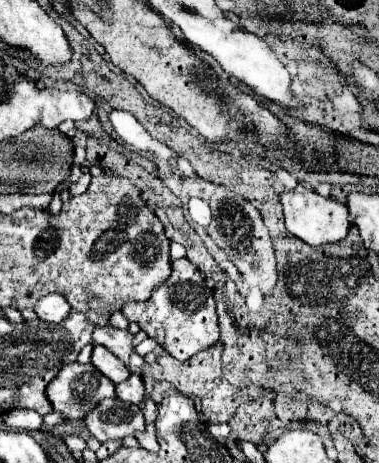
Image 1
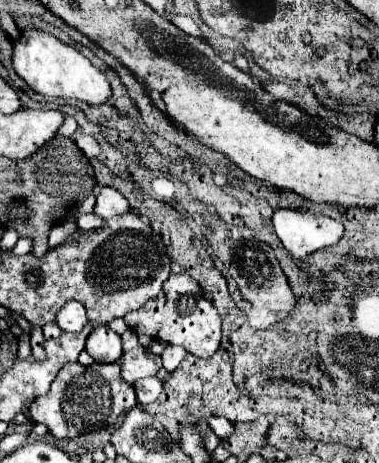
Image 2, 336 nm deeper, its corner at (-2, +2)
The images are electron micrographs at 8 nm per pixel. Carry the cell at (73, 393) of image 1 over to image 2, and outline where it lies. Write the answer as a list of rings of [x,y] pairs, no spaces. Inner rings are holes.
[[[72,362],[60,370],[56,380],[52,382],[48,394],[36,398],[30,406],[30,414],[36,422],[48,426],[48,430],[56,438],[76,438],[84,432],[92,432],[98,428],[108,428],[118,422],[118,418],[128,412],[136,404],[134,388],[124,382],[120,376],[120,364],[98,364],[82,366],[80,362]]]

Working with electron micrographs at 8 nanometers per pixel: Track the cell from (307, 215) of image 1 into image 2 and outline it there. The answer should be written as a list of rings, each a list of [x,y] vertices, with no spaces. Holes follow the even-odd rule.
[[[280,208],[272,220],[280,242],[294,258],[306,258],[320,248],[334,246],[344,232],[342,222],[298,208]]]

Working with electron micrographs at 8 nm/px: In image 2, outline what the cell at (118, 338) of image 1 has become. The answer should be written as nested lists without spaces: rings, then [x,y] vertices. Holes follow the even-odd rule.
[[[142,346],[130,352],[124,352],[120,364],[122,364],[122,378],[128,384],[134,384],[136,380],[146,376],[154,376],[162,368],[160,356],[152,354],[148,348],[142,348]]]

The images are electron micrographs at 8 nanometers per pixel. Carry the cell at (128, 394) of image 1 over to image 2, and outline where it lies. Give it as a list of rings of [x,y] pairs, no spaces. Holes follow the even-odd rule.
[[[150,376],[150,378],[142,378],[134,384],[134,390],[136,390],[136,396],[138,396],[138,402],[142,406],[154,402],[160,392],[162,392],[162,382],[156,378],[156,376]]]

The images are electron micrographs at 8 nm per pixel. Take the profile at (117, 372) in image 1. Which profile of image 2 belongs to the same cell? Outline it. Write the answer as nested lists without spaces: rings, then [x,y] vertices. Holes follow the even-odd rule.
[[[96,324],[86,340],[86,352],[96,362],[106,362],[106,364],[118,362],[122,358],[120,336],[116,332],[112,332],[108,326]]]

